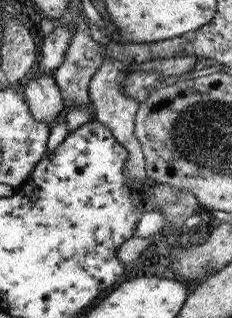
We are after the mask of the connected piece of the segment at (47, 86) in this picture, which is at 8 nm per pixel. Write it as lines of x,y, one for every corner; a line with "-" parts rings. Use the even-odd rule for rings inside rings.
41,75
25,80
20,92
36,121
49,123
64,109
63,99
53,76

